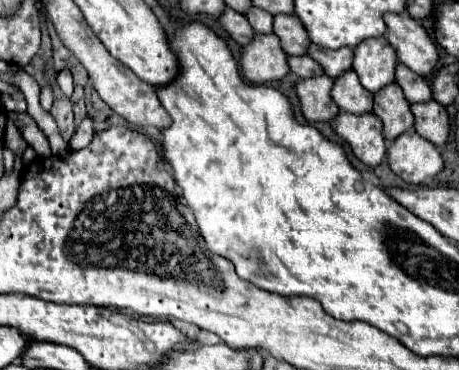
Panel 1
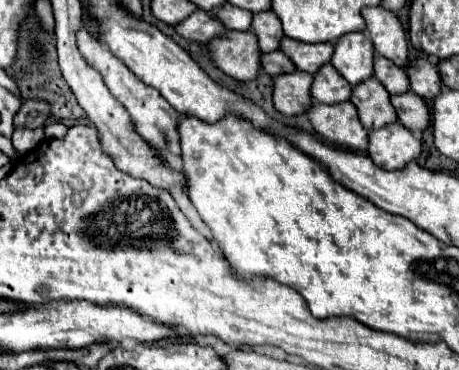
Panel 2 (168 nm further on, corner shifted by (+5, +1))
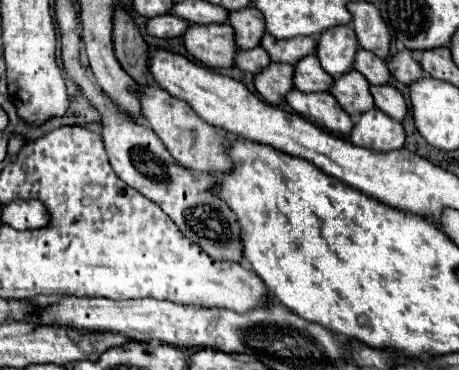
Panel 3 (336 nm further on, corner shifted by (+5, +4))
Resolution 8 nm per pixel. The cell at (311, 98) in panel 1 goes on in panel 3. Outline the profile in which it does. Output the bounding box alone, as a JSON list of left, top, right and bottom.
[254,62,294,106]

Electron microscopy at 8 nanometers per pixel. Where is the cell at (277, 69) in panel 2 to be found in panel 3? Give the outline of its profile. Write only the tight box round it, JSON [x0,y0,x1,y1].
[236,46,270,74]

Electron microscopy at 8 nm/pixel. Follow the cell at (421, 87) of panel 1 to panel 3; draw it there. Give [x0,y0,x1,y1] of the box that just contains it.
[354,48,390,86]

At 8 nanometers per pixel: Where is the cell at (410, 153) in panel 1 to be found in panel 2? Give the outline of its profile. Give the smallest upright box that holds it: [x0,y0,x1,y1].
[368,123,422,171]

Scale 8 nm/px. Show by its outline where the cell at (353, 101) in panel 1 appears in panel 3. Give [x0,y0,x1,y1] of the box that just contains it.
[294,54,334,92]

